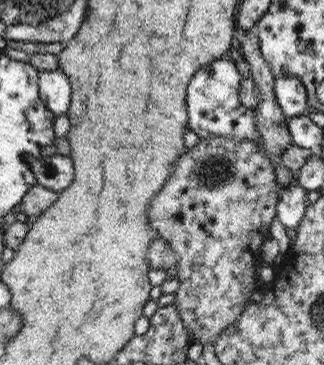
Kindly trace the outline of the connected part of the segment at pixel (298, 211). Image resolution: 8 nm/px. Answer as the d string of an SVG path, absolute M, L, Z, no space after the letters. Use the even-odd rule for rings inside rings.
M298 182L282 189L281 199L278 201L279 221L285 228L296 229L303 219L307 203L308 191Z

